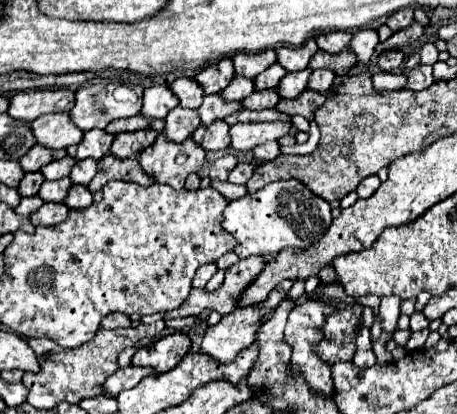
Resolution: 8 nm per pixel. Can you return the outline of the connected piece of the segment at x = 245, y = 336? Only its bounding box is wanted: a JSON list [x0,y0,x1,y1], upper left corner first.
[201,282,291,364]

